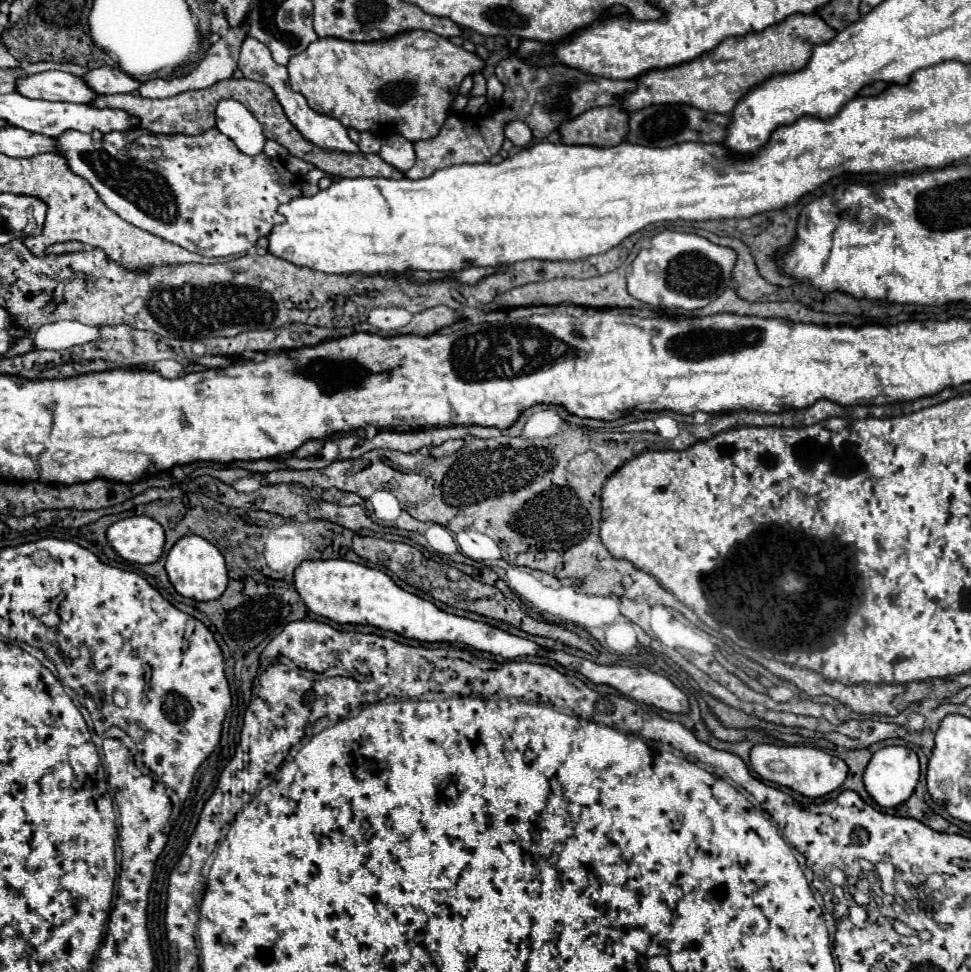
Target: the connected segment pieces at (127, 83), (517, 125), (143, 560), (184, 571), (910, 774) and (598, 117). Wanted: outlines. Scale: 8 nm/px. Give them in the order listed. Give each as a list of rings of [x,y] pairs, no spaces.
[[[115,67],[91,69],[87,75],[83,75],[83,81],[85,81],[85,85],[89,85],[89,89],[97,91],[99,95],[135,93],[141,85],[137,79],[133,79],[131,75],[127,75]]]
[[[511,121],[507,127],[505,127],[505,137],[517,145],[517,147],[525,147],[529,145],[529,141],[533,139],[531,135],[531,129],[523,123],[523,121]]]
[[[127,517],[107,529],[107,541],[125,561],[147,565],[163,553],[163,527],[151,517]]]
[[[187,535],[181,537],[171,551],[167,553],[165,571],[169,575],[171,585],[175,591],[183,597],[197,599],[197,601],[211,601],[221,597],[221,593],[227,589],[227,567],[223,555],[217,551],[215,545],[211,545],[207,539],[199,535]]]
[[[901,745],[879,749],[871,757],[871,761],[863,773],[865,791],[871,795],[871,799],[879,807],[895,807],[899,803],[905,803],[911,797],[911,793],[915,791],[917,781],[919,781],[919,759],[909,747],[901,747]]]
[[[597,107],[581,113],[573,121],[559,125],[561,143],[565,145],[593,145],[613,147],[619,145],[627,135],[629,115],[621,107]]]

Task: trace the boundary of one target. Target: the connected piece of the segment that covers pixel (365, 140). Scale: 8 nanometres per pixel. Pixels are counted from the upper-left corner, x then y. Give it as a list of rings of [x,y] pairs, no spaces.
[[[365,131],[365,133],[361,133],[359,149],[361,149],[363,153],[379,153],[379,149],[381,149],[381,141],[379,141],[377,135]]]

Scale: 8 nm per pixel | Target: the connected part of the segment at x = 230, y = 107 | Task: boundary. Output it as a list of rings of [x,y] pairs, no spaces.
[[[235,99],[221,101],[217,105],[217,129],[235,141],[239,151],[247,155],[259,155],[265,145],[261,123]]]

